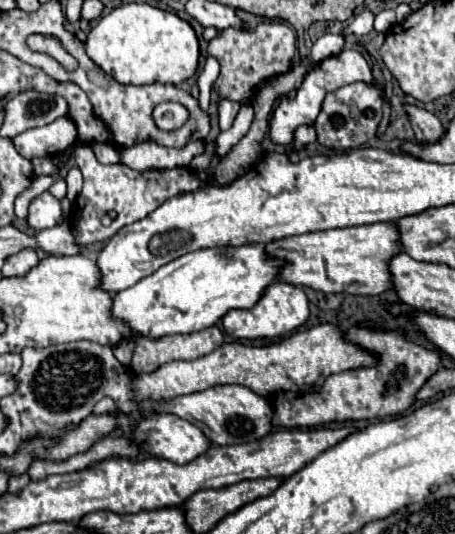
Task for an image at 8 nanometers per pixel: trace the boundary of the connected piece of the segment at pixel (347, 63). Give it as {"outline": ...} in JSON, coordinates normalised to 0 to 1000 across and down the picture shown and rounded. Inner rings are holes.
{"outline":[[[756,92],[752,99],[743,103],[730,103],[730,107],[716,107],[712,114],[703,114],[690,129],[681,129],[664,152],[664,159],[642,170],[637,178],[624,178],[615,182],[607,204],[598,208],[598,219],[593,219],[593,260],[598,268],[607,272],[620,272],[620,275],[633,275],[642,272],[646,264],[646,245],[659,238],[659,234],[690,234],[695,227],[695,215],[703,212],[703,200],[712,193],[712,182],[730,170],[743,170],[747,163],[756,159],[769,159],[778,152],[800,152],[800,155],[818,155],[818,133],[804,118],[804,110],[796,107],[791,96],[782,92]]]}

